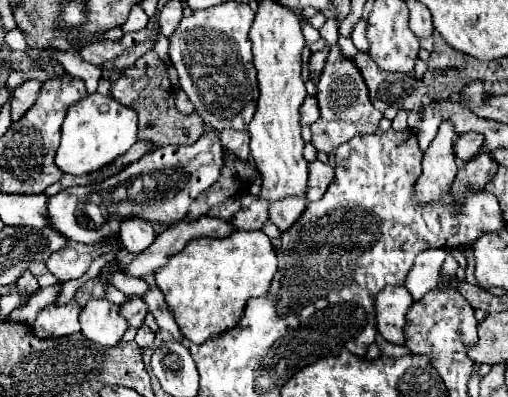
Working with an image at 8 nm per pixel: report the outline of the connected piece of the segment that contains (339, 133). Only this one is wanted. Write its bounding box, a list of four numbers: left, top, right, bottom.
[310,44,382,154]

